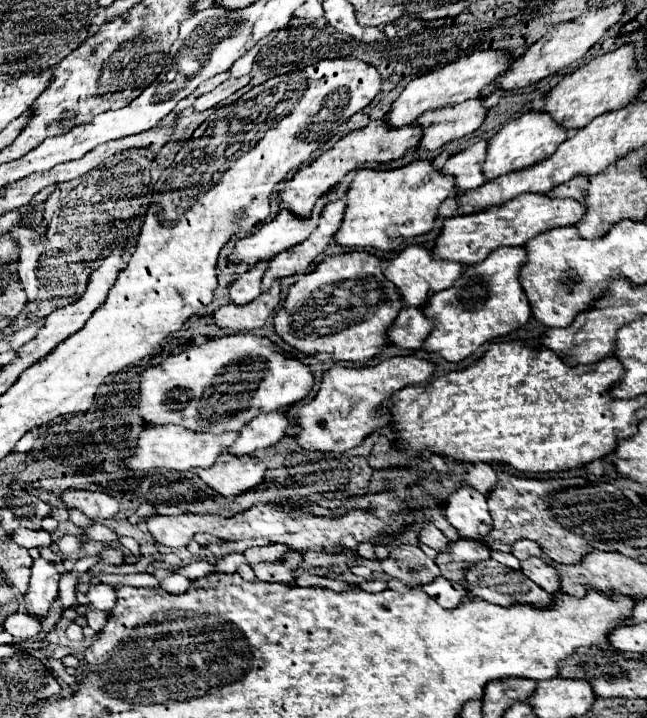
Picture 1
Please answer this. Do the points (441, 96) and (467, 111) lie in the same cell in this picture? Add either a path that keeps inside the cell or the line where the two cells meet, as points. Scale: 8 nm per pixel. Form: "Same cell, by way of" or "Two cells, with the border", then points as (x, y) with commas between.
Two cells, with the border (416, 123), (416, 120), (426, 112), (455, 106), (466, 100), (479, 97)

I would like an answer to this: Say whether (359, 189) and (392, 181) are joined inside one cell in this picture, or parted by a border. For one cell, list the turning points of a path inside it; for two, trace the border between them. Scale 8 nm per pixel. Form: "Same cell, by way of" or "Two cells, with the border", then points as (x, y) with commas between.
Same cell, by way of (369, 198)

